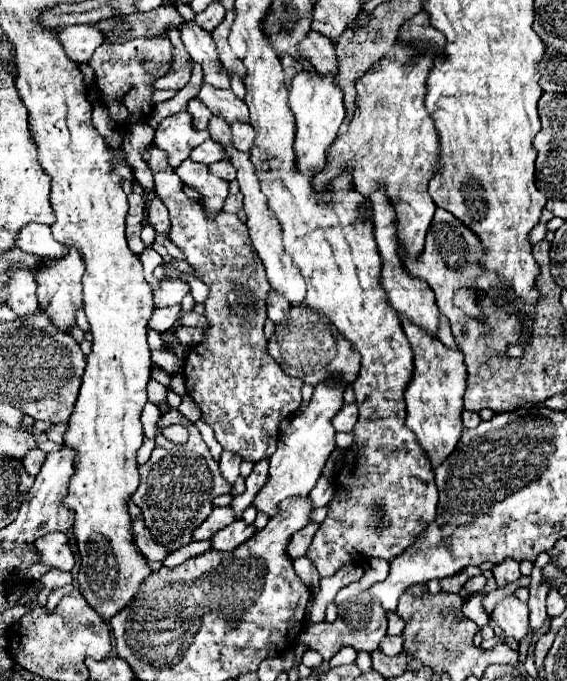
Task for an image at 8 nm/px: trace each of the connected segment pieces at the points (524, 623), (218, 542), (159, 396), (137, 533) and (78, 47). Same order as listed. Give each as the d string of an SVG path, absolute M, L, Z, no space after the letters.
M506 595L500 603L496 603L490 617L504 629L508 637L520 641L528 633L528 605L514 595Z
M242 519L234 521L232 525L224 527L220 533L216 533L212 537L212 547L218 551L232 551L238 545L242 545L244 541L248 541L252 535L256 533L254 525L246 525Z
M150 379L147 384L147 396L148 400L155 405L166 404L166 395L168 389L154 379Z
M140 517L132 519L132 533L134 533L134 543L138 547L138 551L152 561L162 561L168 555L168 549L158 547L152 537L148 537L148 529L144 529L144 521Z
M70 25L70 27L60 29L60 41L62 41L68 57L72 57L72 61L84 63L84 65L88 65L94 51L102 43L106 43L104 33L92 25Z

